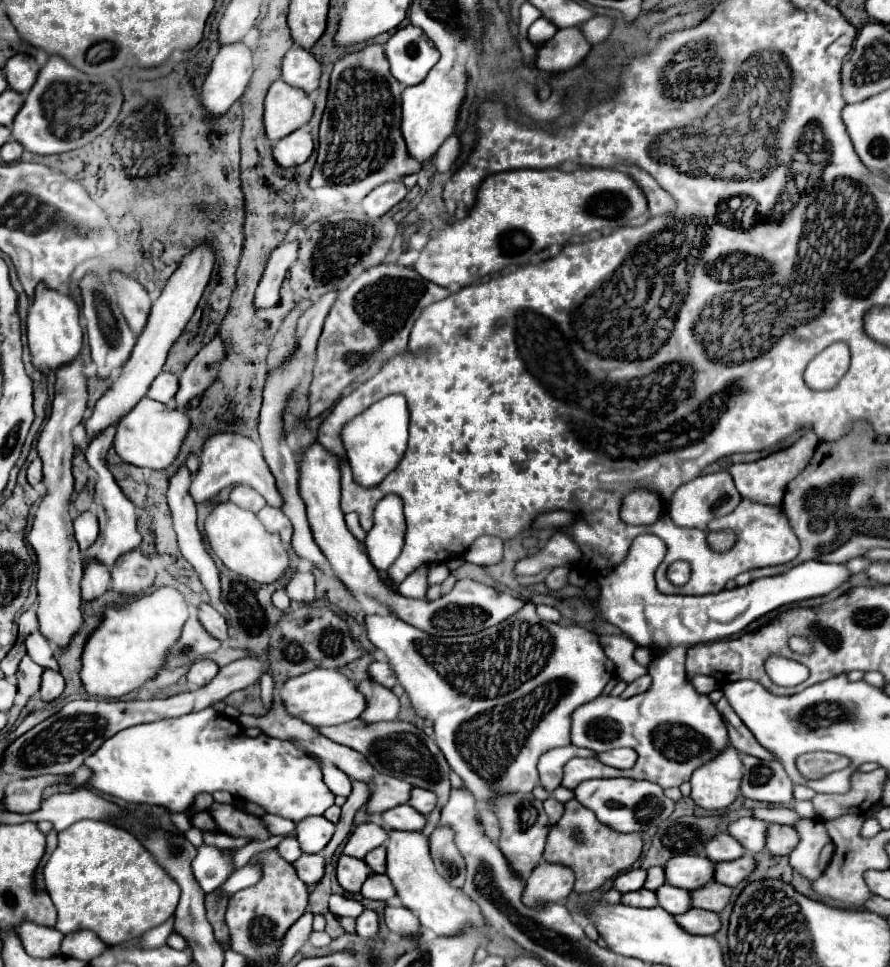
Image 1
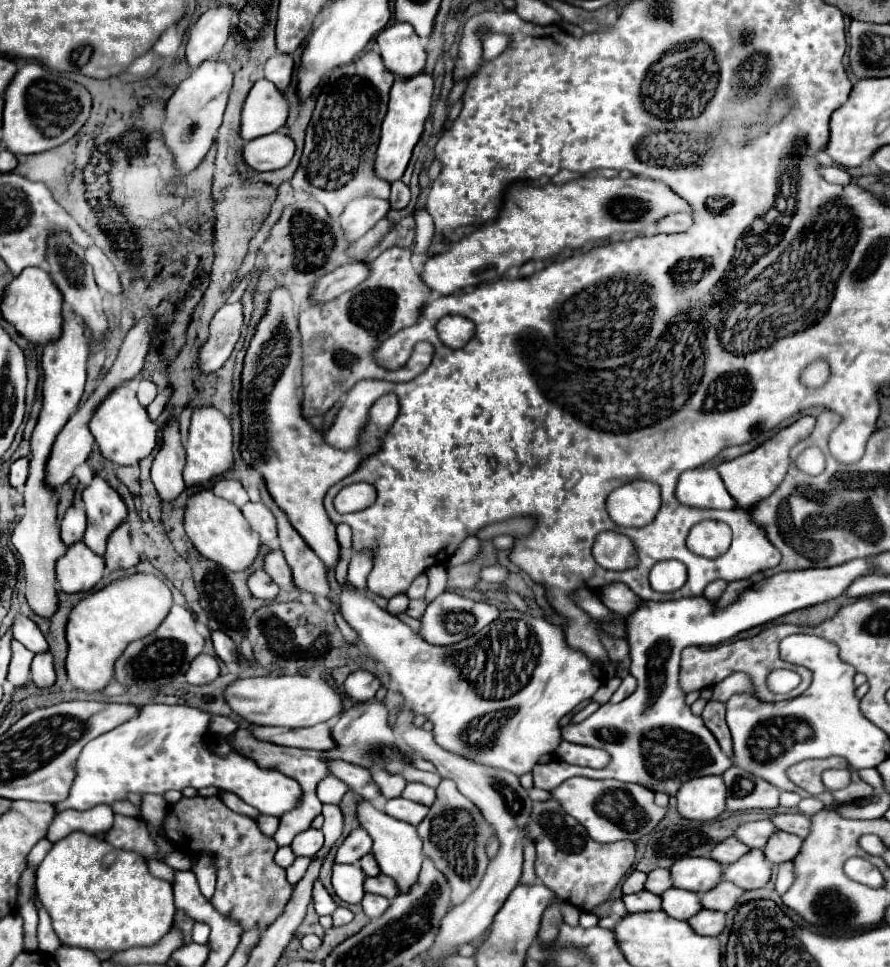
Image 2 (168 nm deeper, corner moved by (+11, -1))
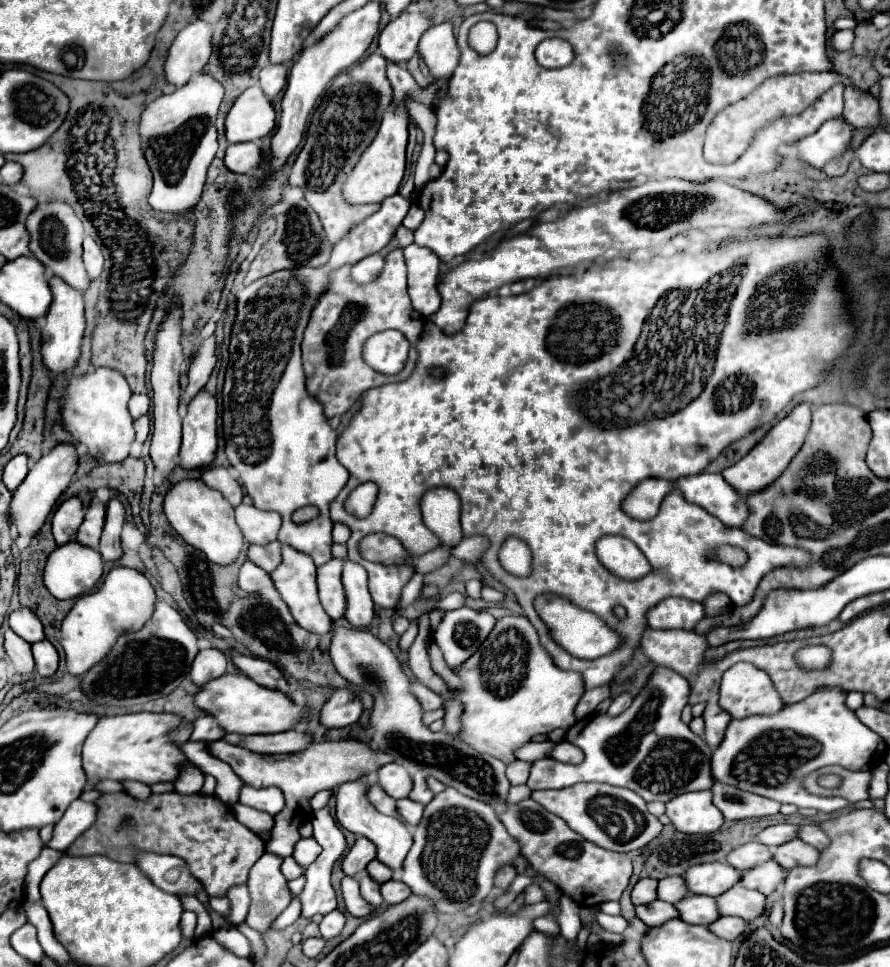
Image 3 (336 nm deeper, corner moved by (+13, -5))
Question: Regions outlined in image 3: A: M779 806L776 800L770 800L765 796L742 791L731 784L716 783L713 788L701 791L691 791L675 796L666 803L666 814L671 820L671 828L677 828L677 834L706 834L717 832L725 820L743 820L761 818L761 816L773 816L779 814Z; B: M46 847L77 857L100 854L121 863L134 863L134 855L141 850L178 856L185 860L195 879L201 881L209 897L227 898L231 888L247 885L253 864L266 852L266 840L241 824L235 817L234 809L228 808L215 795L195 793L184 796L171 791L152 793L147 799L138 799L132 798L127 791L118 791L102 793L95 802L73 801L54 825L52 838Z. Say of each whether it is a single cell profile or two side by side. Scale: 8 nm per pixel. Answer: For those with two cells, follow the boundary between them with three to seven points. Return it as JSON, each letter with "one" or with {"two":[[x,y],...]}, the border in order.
{"A":{"two":[[711,789],[712,803],[726,819]]},"B":{"two":[[95,802],[97,807],[96,819],[66,848],[66,852]]}}

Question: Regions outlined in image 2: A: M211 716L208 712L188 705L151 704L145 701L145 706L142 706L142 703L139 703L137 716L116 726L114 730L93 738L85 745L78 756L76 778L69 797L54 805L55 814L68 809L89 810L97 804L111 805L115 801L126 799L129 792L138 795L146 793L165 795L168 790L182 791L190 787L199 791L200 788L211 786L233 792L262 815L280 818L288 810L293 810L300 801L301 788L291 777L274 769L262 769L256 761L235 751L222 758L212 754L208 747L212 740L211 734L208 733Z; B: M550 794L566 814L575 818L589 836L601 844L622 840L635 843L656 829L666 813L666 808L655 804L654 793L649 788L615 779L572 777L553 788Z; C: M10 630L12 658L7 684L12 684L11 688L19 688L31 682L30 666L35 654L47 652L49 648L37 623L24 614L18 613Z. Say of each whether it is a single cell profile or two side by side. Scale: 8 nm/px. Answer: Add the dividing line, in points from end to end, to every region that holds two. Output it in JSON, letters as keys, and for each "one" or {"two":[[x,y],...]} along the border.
{"A":"one","B":"one","C":{"two":[[12,637],[20,641],[34,654]]}}

